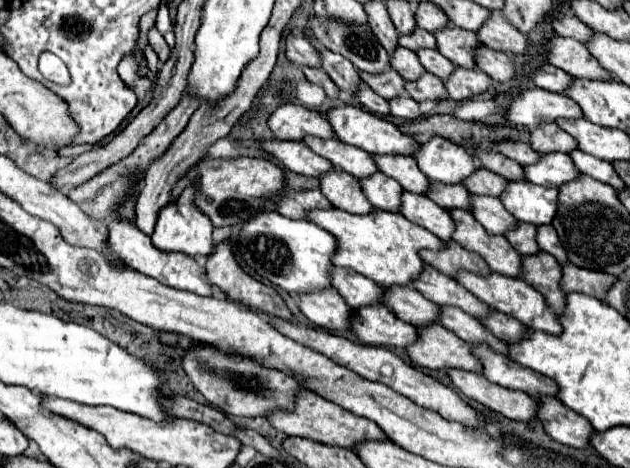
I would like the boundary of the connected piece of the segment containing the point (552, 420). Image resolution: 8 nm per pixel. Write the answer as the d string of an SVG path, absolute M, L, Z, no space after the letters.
M543 397L539 403L539 421L545 431L559 443L585 449L591 447L591 435L595 433L581 415L569 411L557 397Z

